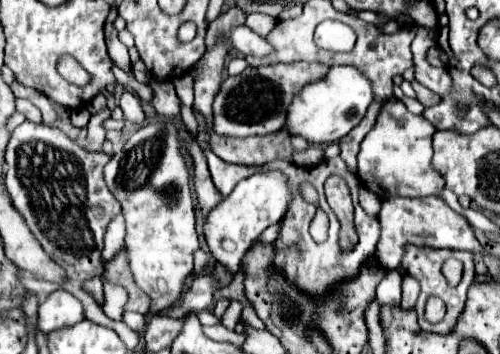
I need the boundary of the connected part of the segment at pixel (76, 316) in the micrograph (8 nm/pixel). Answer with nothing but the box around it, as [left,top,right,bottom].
[38,289,84,335]

